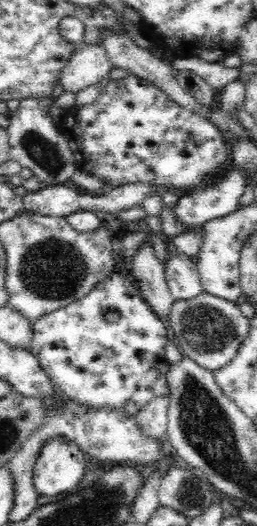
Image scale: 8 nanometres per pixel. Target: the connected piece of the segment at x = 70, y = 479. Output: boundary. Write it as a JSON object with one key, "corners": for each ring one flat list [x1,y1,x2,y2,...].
{"corners":[[63,437,47,438,33,464,33,481,39,495,69,492,85,475,85,457,75,442]]}

